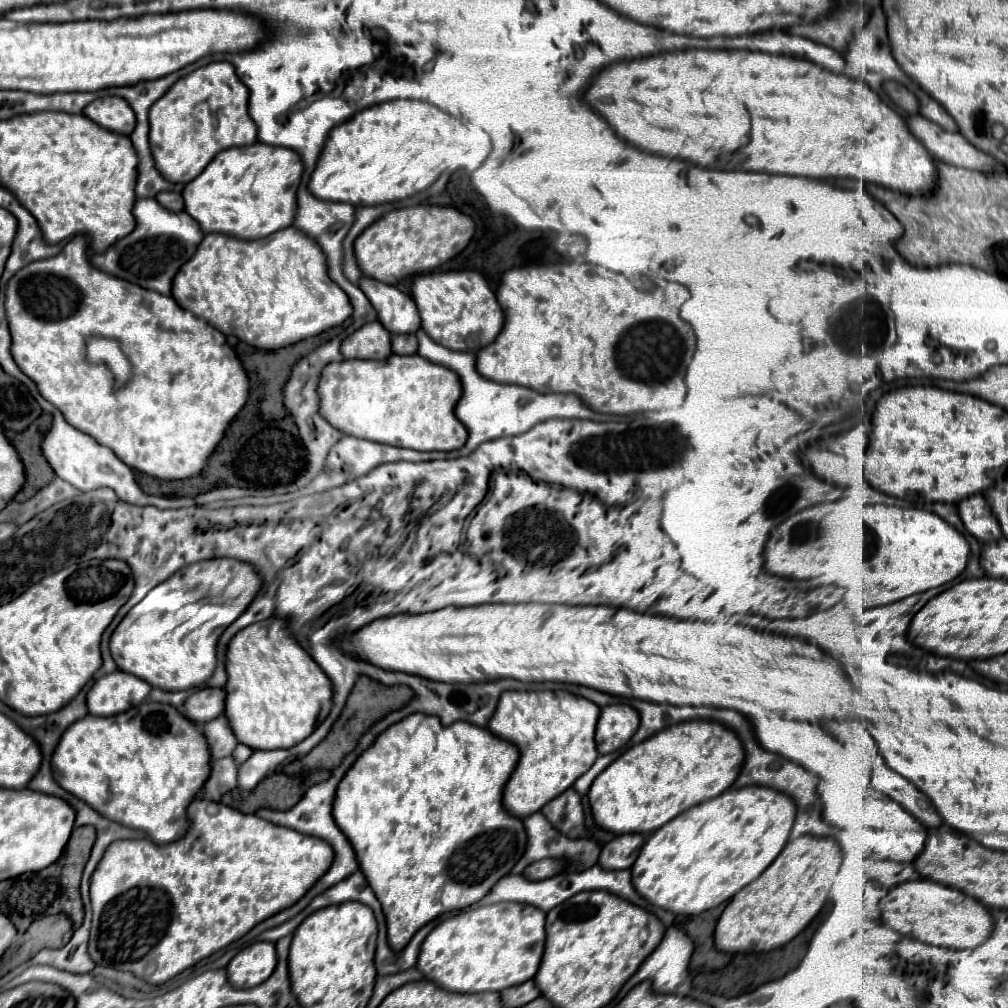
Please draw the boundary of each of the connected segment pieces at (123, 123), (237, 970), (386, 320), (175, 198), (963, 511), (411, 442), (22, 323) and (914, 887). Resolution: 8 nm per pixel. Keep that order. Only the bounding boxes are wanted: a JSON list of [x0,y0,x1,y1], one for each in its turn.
[[84,97,136,135],[228,943,276,987],[358,277,420,335],[158,193,184,211],[956,493,1002,541],[318,355,466,451],[4,235,248,481],[880,879,992,949]]

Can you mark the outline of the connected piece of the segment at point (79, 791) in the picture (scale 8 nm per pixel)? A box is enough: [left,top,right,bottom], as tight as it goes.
[52,701,210,843]

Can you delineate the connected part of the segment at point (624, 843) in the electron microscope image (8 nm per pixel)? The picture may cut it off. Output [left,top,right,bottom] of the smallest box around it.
[598,833,646,871]

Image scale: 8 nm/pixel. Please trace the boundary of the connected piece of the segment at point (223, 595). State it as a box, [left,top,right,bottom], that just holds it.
[110,559,262,691]

